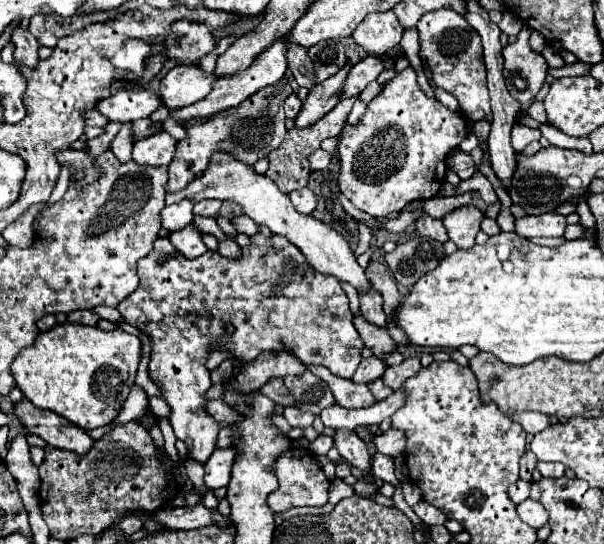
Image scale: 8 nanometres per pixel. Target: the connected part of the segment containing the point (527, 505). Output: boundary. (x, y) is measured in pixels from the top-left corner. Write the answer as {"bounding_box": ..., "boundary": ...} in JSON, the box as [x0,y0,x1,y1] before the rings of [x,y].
{"bounding_box":[517,498,549,528],"boundary":[[[533,498],[523,500],[523,502],[517,506],[517,514],[519,514],[519,518],[521,518],[525,524],[529,524],[529,526],[533,526],[533,528],[541,528],[541,526],[545,526],[547,520],[549,520],[549,514],[547,514],[545,506],[543,506],[539,500],[533,500]]]}

